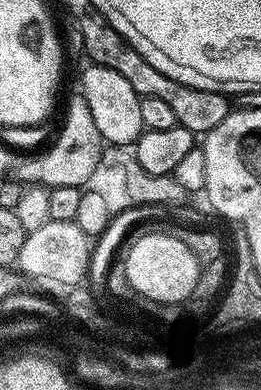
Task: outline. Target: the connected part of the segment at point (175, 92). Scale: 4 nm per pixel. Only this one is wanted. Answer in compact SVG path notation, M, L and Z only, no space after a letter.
M102 16L84 18L84 29L78 32L78 38L84 41L84 50L88 53L87 61L89 63L114 68L114 72L118 72L118 76L123 76L130 83L130 88L134 88L134 92L141 98L158 96L158 100L170 104L177 123L185 126L191 134L206 135L214 128L218 128L218 124L222 124L222 120L226 120L226 116L230 112L229 95L188 87L177 80L172 80L162 72L158 72L158 68L154 68L154 64L150 64L150 60L146 60L146 56L142 56L132 46L129 46L124 37L106 19L100 22L102 18Z

